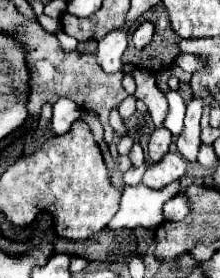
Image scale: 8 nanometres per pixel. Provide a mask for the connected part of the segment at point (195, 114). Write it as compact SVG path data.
M191 99L187 103L187 113L185 113L185 127L177 139L177 149L179 155L189 163L197 163L197 153L201 147L201 111L203 111L203 101L201 99Z

